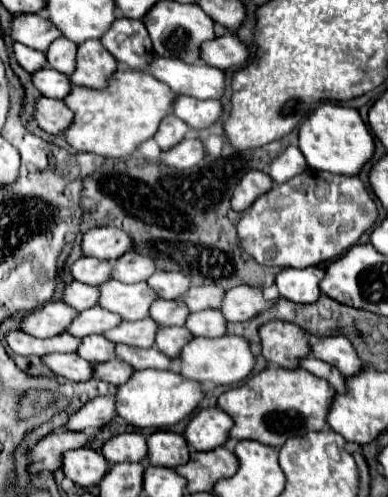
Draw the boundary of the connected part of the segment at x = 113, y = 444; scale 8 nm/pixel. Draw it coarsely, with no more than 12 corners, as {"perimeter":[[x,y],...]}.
{"perimeter":[[121,433],[103,445],[109,463],[143,461],[143,433]]}

